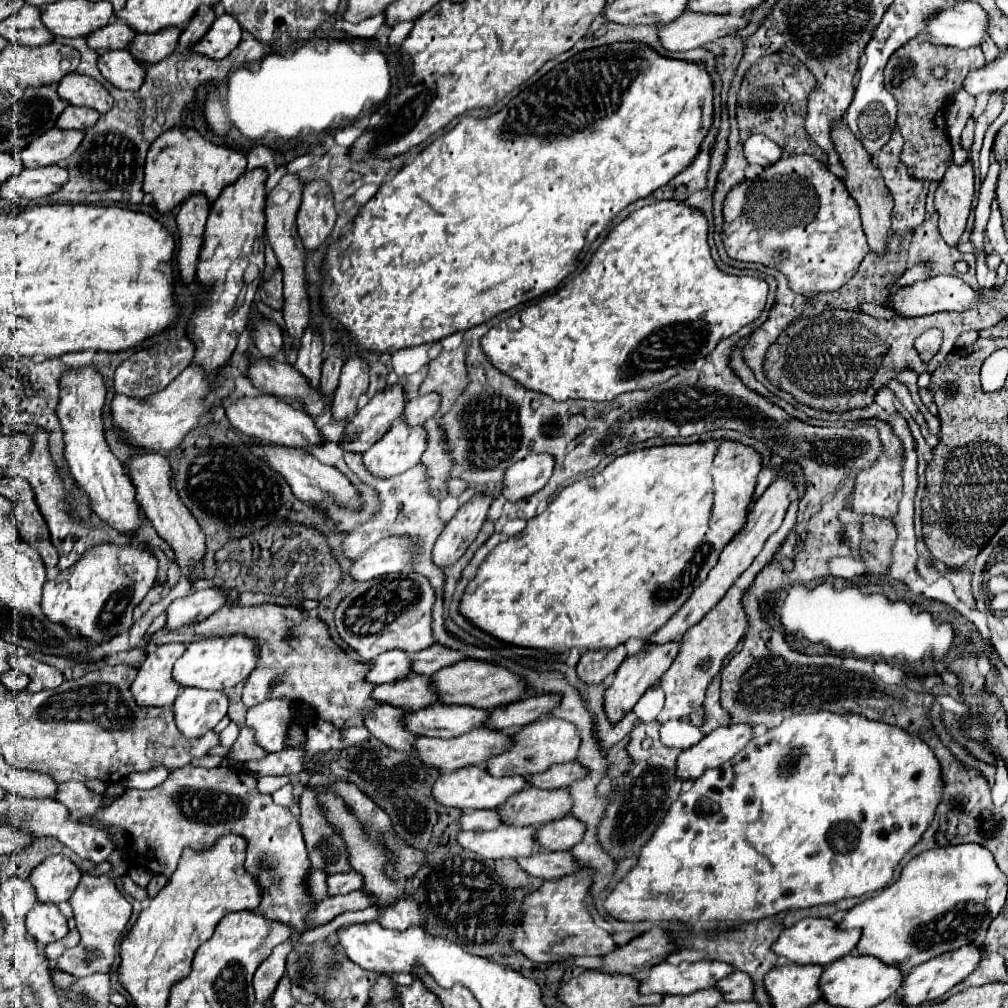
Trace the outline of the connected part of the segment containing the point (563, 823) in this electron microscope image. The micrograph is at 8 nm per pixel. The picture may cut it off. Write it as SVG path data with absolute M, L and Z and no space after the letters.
M567 815L563 819L541 825L535 833L535 841L543 851L567 851L581 841L583 831L585 827Z

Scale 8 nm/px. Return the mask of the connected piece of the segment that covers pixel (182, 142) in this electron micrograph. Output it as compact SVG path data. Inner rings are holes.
M173 127L165 131L147 153L143 193L151 195L159 213L171 213L191 195L205 195L207 201L213 203L227 185L233 185L245 173L245 167L247 159L243 153L205 141L195 129L183 133L179 127Z

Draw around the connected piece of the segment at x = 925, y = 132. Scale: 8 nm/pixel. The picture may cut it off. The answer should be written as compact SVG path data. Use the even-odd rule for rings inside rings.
M923 33L907 41L901 49L897 49L891 55L885 67L885 89L899 103L897 127L901 129L901 135L905 139L901 163L905 163L907 167L915 167L917 179L941 181L941 177L945 175L945 169L953 155L945 125L945 107L949 99L959 89L963 89L963 79L967 77L967 73L981 65L985 65L981 47L969 47L969 49L937 47L931 45ZM937 65L947 67L947 75L943 79L935 79L931 75L931 69Z

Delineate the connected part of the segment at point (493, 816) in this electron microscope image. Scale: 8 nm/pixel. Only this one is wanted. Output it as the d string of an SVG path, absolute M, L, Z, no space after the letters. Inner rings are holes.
M463 811L459 819L461 829L473 831L489 831L497 829L497 811Z

